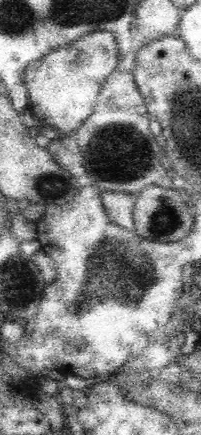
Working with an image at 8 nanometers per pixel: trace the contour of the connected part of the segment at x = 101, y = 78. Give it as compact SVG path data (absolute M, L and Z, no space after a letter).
M94 30L90 31L90 33L82 34L79 38L74 39L74 41L71 41L70 43L64 43L63 46L56 47L55 50L49 51L41 58L28 63L26 69L24 69L25 73L23 79L28 92L29 111L41 121L42 126L50 124L53 128L57 127L59 131L62 131L63 135L73 136L74 132L83 124L83 121L92 113L102 85L104 85L106 79L108 79L108 77L117 69L119 55L119 45L116 43L115 35L111 31Z

